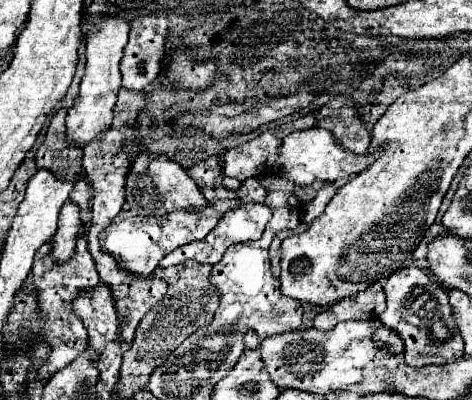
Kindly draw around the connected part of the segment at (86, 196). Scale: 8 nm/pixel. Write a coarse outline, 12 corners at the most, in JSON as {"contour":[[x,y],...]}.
{"contour":[[78,181],[70,201],[84,209],[84,223],[90,221],[90,189],[88,181]]}

